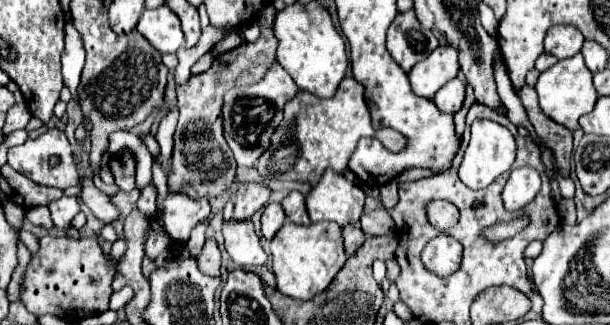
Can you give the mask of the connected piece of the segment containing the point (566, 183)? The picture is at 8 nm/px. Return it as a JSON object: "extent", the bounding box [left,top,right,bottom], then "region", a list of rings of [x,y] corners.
{"extent":[557,176,575,198],"region":[[[562,176],[557,177],[560,194],[563,198],[574,198],[575,185],[571,178],[564,178]]]}

